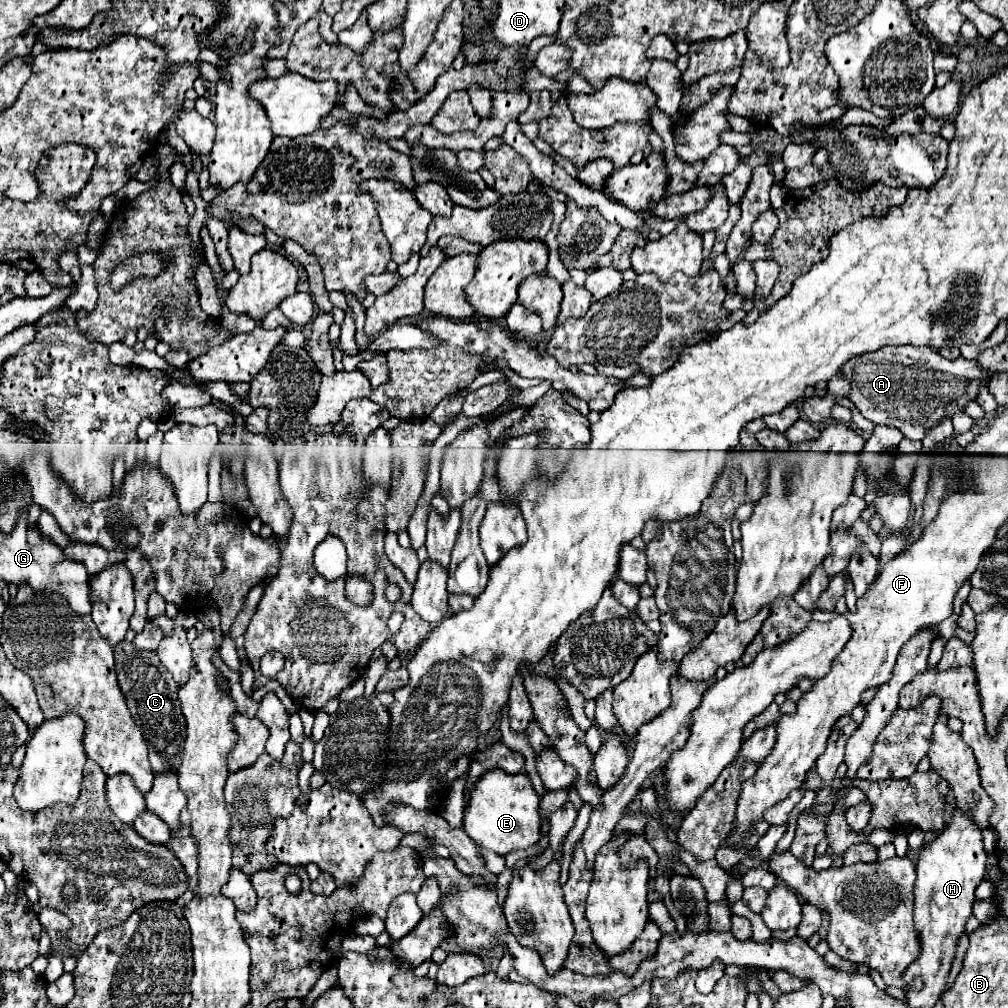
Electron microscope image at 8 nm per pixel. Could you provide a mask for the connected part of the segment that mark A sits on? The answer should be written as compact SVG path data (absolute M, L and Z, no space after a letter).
M885 346L875 352L861 354L841 368L851 382L849 400L859 408L863 418L873 424L895 426L909 440L923 440L931 428L963 412L967 402L977 400L981 384L989 384L989 372L981 372L977 360L947 360L933 348Z

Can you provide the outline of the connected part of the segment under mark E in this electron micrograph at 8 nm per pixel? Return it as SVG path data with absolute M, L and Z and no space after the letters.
M489 770L479 778L479 782L471 790L471 800L463 812L463 830L467 836L485 850L493 850L495 854L509 854L513 850L525 850L539 842L541 838L541 816L539 816L539 796L533 790L533 784L525 772L507 774L501 770Z

